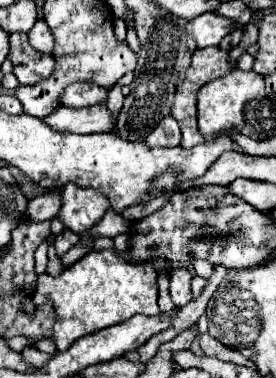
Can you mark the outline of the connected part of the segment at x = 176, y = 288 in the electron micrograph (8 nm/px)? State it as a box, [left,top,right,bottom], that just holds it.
[170,268,192,308]

